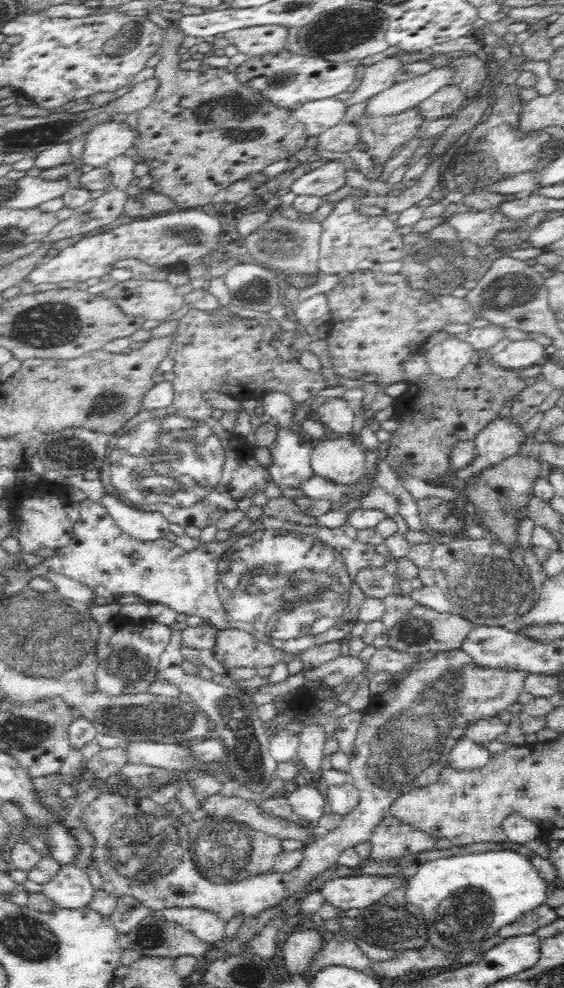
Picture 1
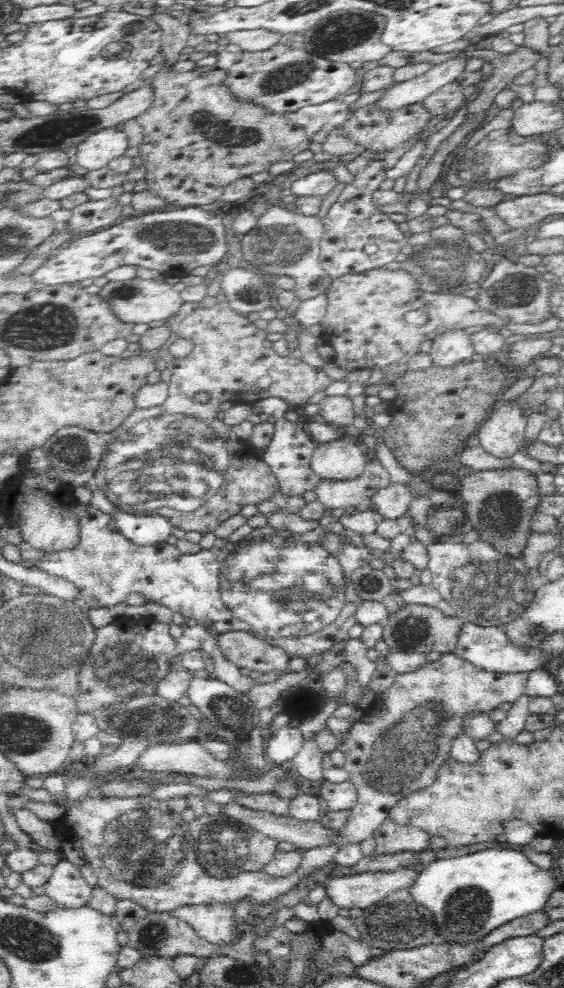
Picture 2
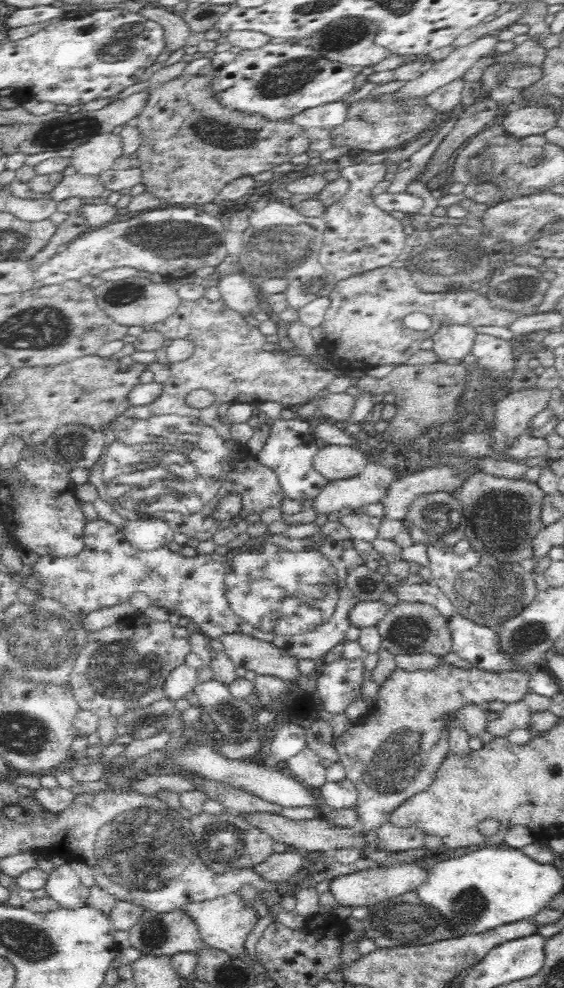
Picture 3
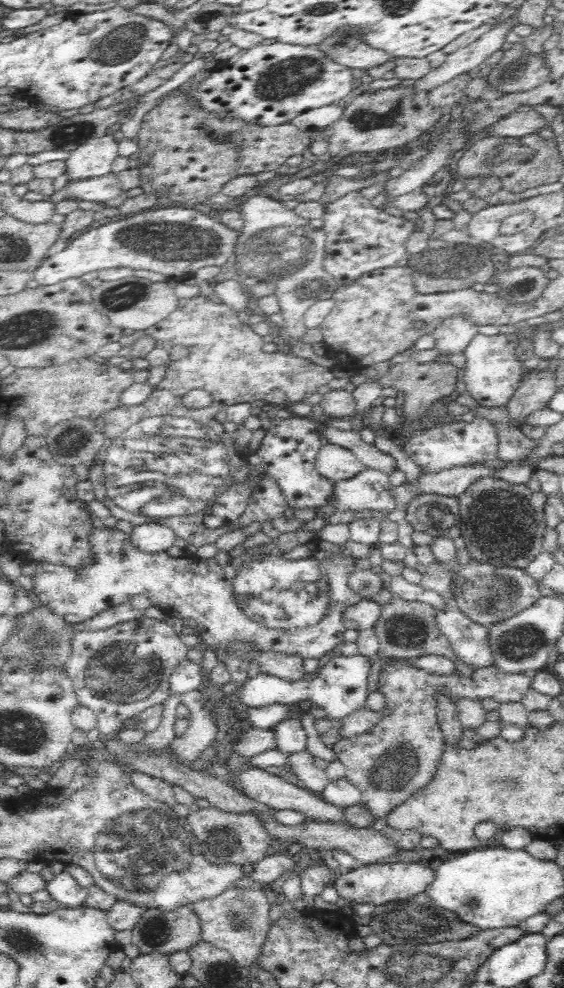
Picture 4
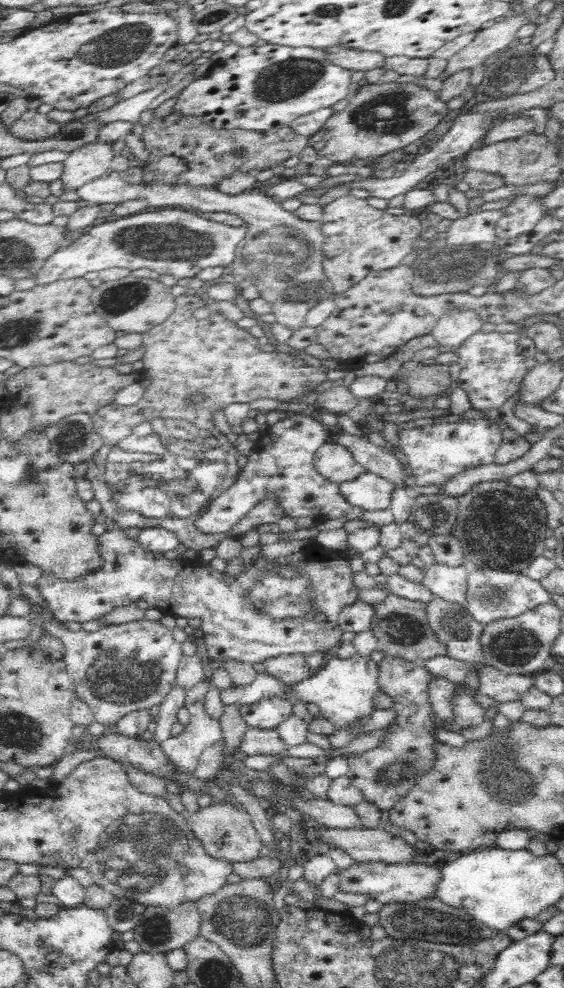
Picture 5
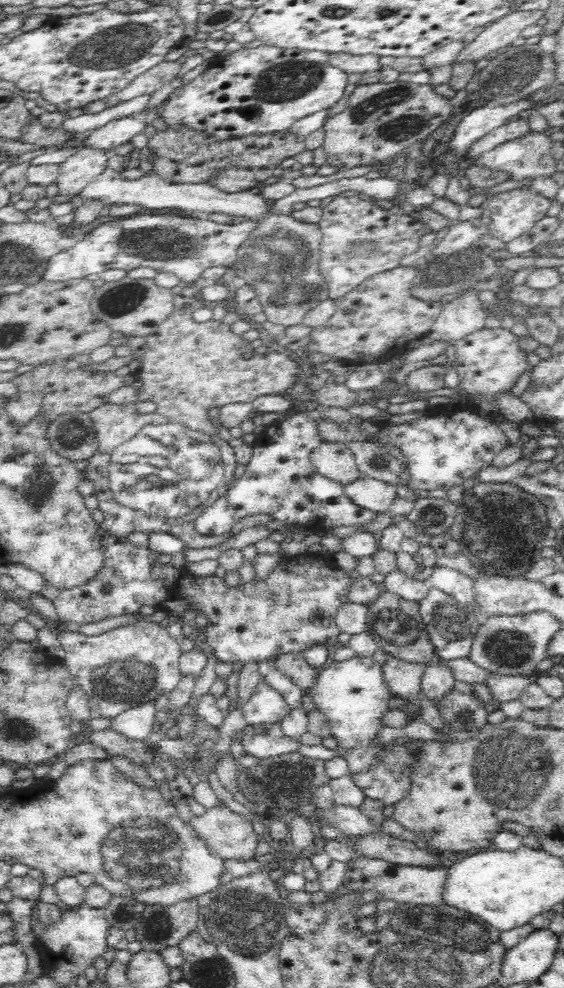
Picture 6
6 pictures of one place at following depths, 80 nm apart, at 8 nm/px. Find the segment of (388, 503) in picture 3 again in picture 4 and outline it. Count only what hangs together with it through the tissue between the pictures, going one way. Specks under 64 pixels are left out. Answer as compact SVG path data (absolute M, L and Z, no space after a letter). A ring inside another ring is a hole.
M484 464L453 467L438 473L425 473L406 485L414 485L418 494L441 494L457 497L469 484L482 476L495 477L495 468L486 468Z

